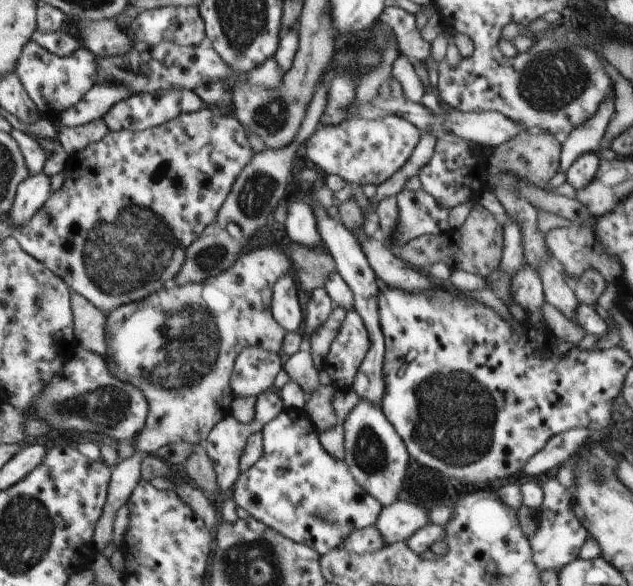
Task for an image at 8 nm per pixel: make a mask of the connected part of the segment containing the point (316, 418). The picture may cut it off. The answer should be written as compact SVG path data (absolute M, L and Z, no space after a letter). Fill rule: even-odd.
M319 384L303 405L303 414L311 421L318 433L330 430L337 424L332 404L330 404L332 396L334 396L332 385Z

